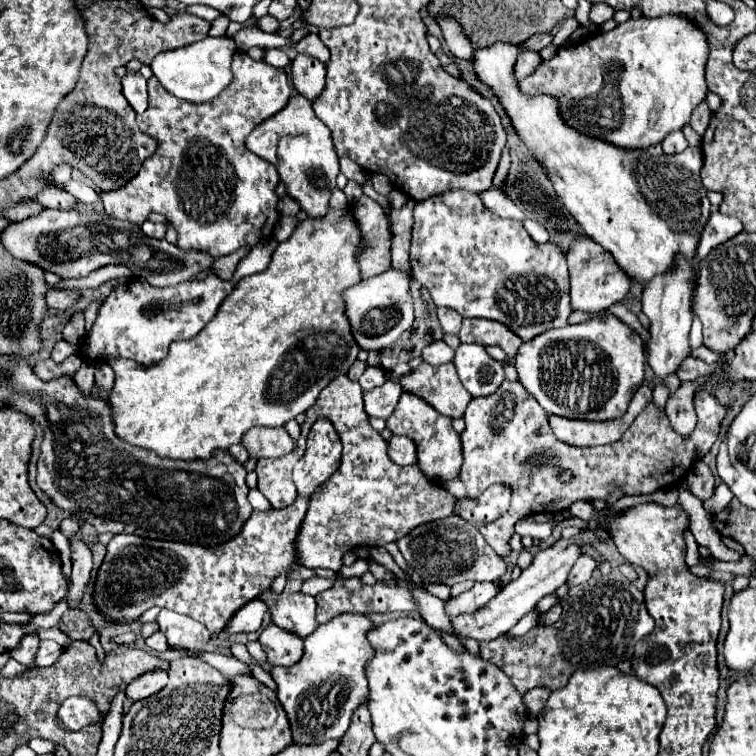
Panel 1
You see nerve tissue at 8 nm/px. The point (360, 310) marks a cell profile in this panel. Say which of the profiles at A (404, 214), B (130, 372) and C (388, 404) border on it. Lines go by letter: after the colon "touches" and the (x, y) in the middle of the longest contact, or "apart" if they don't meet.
A: touches (400, 268)
B: touches (348, 315)
C: apart

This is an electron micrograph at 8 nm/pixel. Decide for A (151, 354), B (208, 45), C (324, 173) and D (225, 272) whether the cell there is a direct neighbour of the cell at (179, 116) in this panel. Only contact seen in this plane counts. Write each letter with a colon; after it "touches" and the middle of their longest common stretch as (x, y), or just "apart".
A: touches (261, 240)
B: touches (203, 102)
C: touches (256, 127)
D: touches (232, 251)

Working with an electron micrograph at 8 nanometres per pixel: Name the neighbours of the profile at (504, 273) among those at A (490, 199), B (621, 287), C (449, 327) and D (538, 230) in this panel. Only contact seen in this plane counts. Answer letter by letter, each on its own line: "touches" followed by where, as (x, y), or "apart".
A: touches (497, 213)
B: touches (568, 280)
C: touches (452, 308)
D: touches (531, 236)

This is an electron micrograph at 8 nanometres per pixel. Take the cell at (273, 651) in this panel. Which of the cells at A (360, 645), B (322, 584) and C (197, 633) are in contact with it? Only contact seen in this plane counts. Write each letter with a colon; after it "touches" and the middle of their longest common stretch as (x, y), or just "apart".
A: touches (296, 661)
B: apart
C: apart

